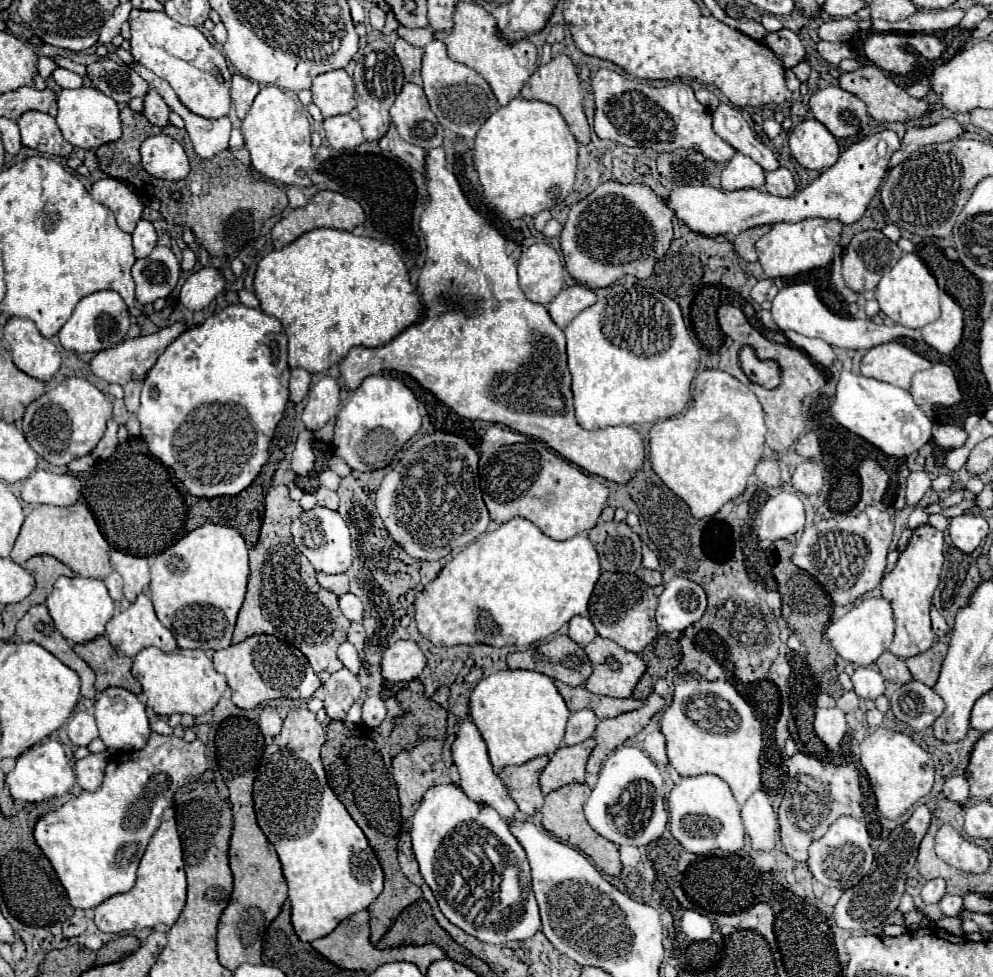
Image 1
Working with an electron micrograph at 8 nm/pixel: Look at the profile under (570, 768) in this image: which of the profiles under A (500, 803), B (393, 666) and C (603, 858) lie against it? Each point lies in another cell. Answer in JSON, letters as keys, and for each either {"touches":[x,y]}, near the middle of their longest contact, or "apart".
{"A":"apart","B":"apart","C":{"touches":[564,785]}}

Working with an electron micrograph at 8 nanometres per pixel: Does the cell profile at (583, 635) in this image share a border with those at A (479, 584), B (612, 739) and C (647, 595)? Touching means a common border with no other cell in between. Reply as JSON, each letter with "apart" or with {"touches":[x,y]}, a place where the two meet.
{"A":{"touches":[575,615]},"B":"apart","C":{"touches":[592,624]}}

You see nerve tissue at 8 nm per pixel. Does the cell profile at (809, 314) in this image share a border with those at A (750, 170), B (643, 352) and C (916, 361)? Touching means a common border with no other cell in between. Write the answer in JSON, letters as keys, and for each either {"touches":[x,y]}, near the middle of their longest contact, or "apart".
{"A":"apart","B":"apart","C":{"touches":[886,341]}}

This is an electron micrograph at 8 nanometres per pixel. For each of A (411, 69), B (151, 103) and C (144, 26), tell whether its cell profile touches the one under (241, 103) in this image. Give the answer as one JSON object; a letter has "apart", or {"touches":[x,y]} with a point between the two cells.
{"A":"apart","B":"apart","C":{"touches":[230,88]}}

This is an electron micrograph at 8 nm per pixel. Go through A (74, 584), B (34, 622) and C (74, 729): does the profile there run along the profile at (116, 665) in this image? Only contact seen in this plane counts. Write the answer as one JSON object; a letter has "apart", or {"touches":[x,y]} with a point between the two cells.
{"A":{"touches":[88,641]},"B":{"touches":[88,665]},"C":"apart"}

